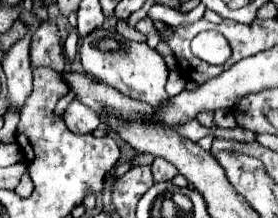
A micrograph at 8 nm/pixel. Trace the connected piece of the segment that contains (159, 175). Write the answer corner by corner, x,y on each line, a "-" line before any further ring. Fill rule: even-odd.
154,159
152,173
154,173
154,181
172,181
178,175
176,167
172,167
170,163
164,163
164,159

